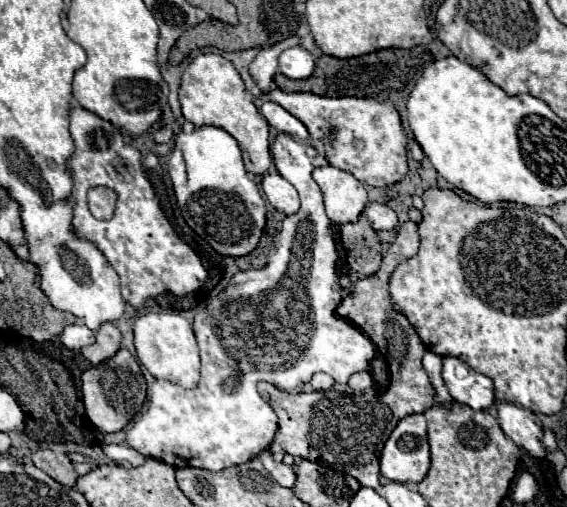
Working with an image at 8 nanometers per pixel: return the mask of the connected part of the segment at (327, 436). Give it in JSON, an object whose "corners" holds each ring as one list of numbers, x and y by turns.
{"corners":[[406,221,398,229,396,241,384,253,380,269,356,281,352,293,338,305,338,315,348,319,360,331,364,331,372,343,380,349,384,359,390,363,392,381,388,391,376,401,356,401,356,395,346,395,340,391,312,391,312,393,284,393,270,383,260,383,260,395,272,405,278,415,278,433,270,445,270,451,290,453,326,467,338,467,338,471,350,473,360,481,362,487,380,487,380,453,398,425,400,419,414,413,424,413,430,409,434,399,434,387,428,379,426,369,422,367,422,357,426,353,424,343,416,335,414,327,406,317,396,313,388,297,388,279,398,263,414,257,418,253,418,231,416,223]]}

